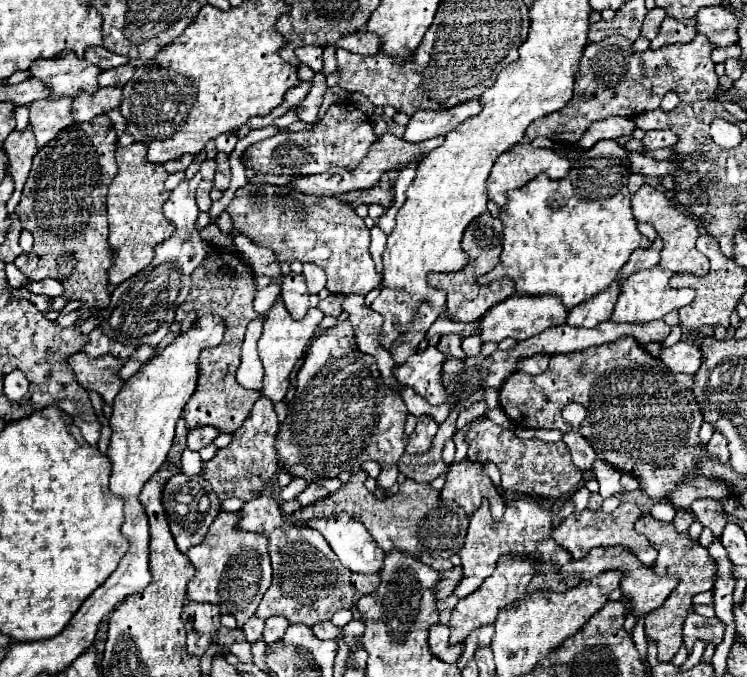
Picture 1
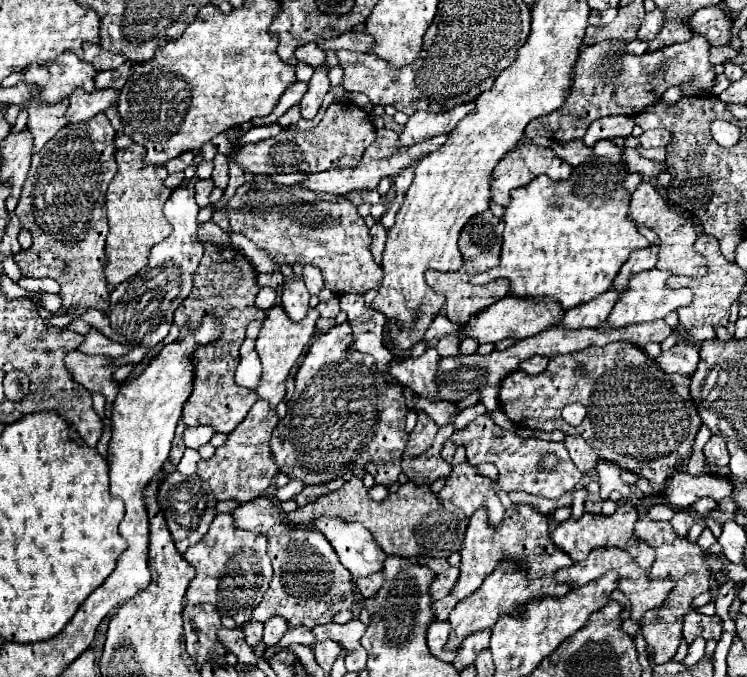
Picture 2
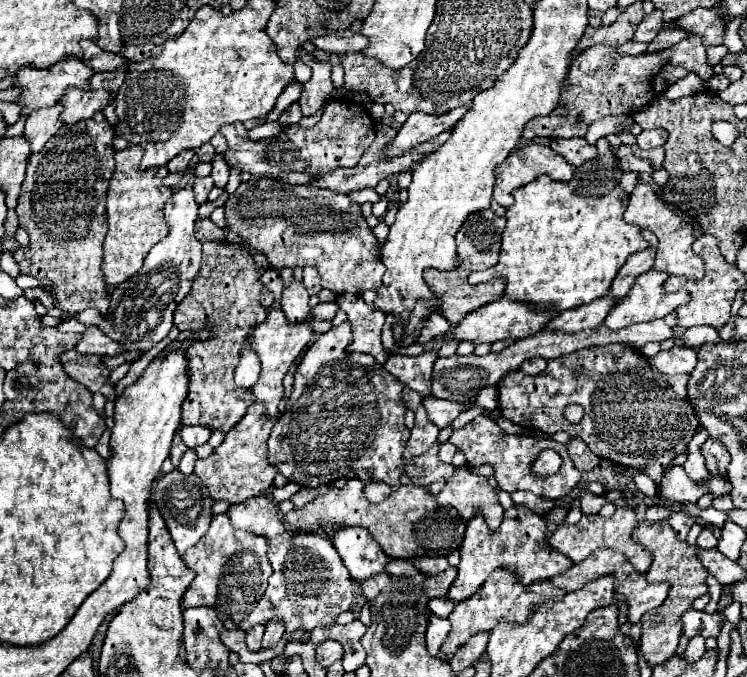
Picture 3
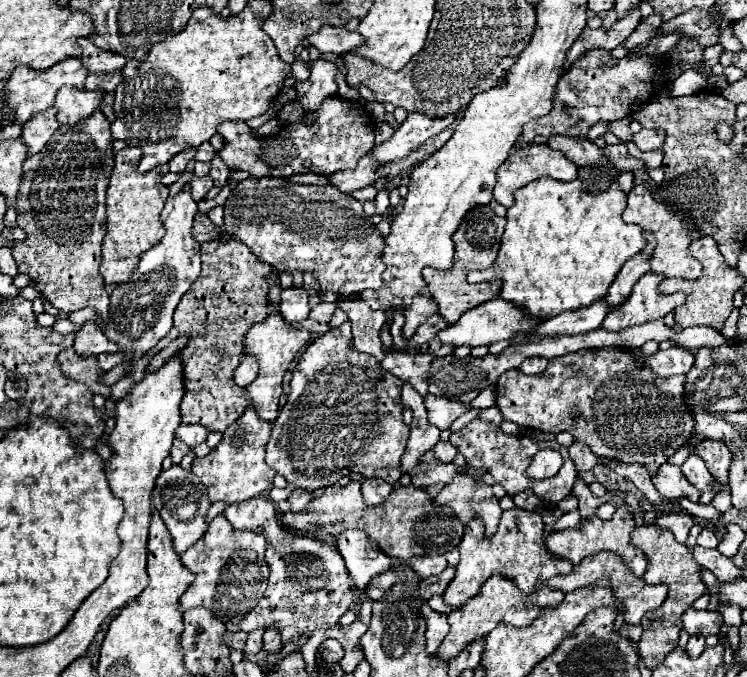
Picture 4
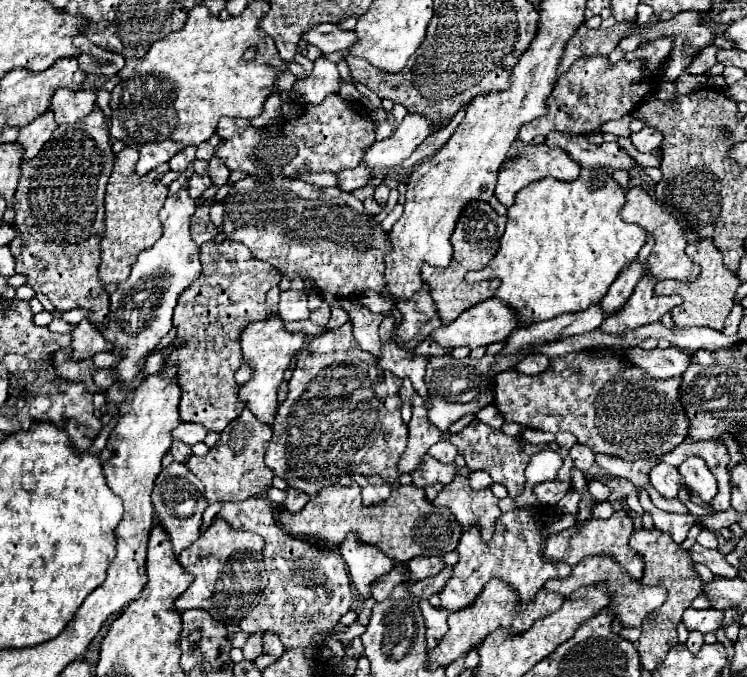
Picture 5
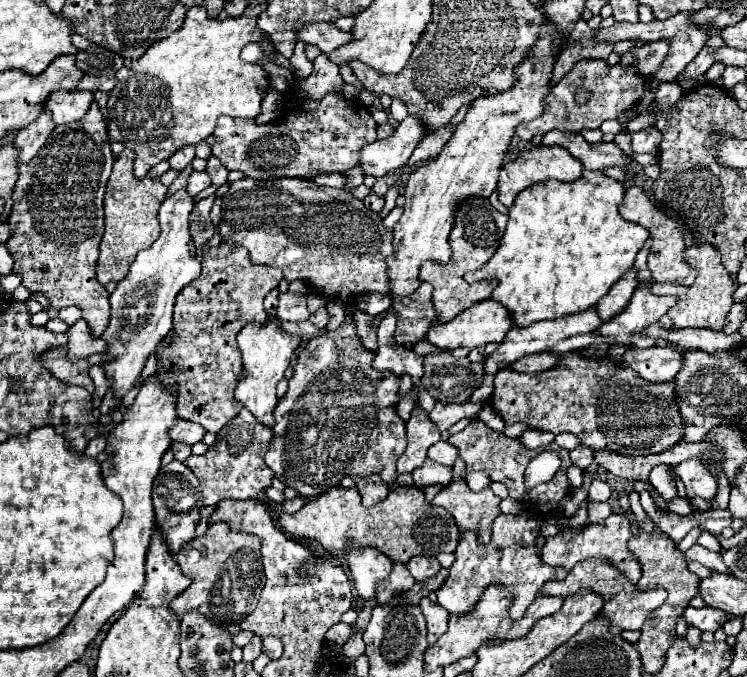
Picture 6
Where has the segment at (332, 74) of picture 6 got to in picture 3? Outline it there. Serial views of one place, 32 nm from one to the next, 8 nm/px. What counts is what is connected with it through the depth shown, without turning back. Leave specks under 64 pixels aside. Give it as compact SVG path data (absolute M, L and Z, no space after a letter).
M302 51L301 60L312 68L312 78L304 84L304 90L300 96L300 108L304 116L312 116L322 108L324 98L334 90L330 80L332 64L314 62L305 51Z

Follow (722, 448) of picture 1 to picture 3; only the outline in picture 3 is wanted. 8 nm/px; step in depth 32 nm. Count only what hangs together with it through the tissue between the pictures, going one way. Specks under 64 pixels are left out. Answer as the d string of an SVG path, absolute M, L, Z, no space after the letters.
M708 438L702 446L702 454L706 458L706 468L712 476L726 476L726 466L730 464L730 454L722 440Z

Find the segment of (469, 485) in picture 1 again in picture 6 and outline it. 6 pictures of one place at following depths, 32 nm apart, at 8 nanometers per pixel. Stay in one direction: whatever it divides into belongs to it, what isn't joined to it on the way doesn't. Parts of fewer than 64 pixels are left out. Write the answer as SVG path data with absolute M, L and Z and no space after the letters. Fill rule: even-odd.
M462 476L454 478L452 484L444 486L432 500L432 504L444 506L454 516L462 532L476 530L482 544L490 542L492 520L500 514L498 502L500 498L490 488L484 488L482 492L472 492ZM480 530L486 530L486 534L482 534Z

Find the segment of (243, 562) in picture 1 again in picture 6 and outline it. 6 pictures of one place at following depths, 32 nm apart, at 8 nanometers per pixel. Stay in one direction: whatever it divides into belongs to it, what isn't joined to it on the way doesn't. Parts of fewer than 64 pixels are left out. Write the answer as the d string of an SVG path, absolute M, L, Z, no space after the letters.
M214 522L204 536L186 544L176 556L176 562L194 582L172 600L172 610L176 614L198 610L216 620L216 624L220 622L224 628L240 624L256 608L266 584L264 566L260 564L260 538L254 534L234 532L224 522Z

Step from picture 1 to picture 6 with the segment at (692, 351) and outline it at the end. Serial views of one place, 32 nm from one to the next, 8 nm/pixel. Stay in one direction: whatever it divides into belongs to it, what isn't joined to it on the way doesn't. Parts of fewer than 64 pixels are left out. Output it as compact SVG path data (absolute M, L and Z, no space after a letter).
M654 346L654 348L628 348L622 366L636 370L644 380L668 382L674 380L684 366L684 354L678 348Z

